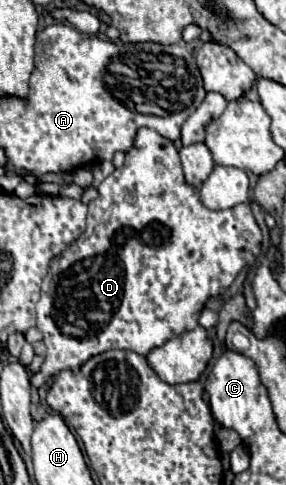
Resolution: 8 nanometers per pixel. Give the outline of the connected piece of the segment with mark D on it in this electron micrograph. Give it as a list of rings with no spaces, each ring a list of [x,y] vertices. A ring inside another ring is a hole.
[[[139,129],[137,133],[137,139],[135,139],[135,145],[133,149],[125,155],[125,165],[121,169],[115,169],[99,187],[99,197],[93,199],[89,203],[89,213],[87,213],[87,229],[83,233],[83,237],[79,237],[75,243],[71,243],[71,247],[67,249],[67,253],[61,255],[61,259],[53,259],[51,263],[51,279],[45,279],[43,281],[43,287],[41,287],[41,299],[37,303],[37,329],[43,333],[43,343],[45,343],[45,361],[41,365],[41,371],[31,375],[29,371],[29,377],[31,377],[31,383],[35,387],[41,387],[51,375],[57,375],[59,371],[63,369],[79,369],[87,359],[91,359],[93,355],[99,355],[103,351],[109,351],[109,349],[129,349],[129,351],[135,351],[139,355],[147,355],[153,347],[159,347],[163,345],[165,341],[185,333],[185,331],[191,331],[199,325],[199,313],[205,305],[205,301],[209,297],[215,297],[215,295],[221,295],[233,281],[235,277],[241,273],[243,267],[251,267],[259,253],[261,253],[261,229],[259,225],[255,223],[255,217],[249,209],[249,204],[239,204],[227,211],[211,211],[207,209],[201,199],[199,199],[199,191],[191,185],[185,183],[185,177],[183,177],[183,171],[181,171],[181,161],[179,161],[179,153],[175,149],[175,145],[161,137],[159,133],[151,131],[151,129]]]

